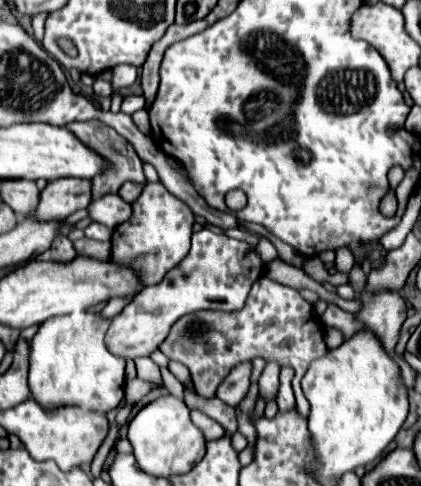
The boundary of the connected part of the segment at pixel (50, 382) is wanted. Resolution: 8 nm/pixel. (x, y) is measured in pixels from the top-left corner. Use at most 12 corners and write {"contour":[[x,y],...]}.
{"contour":[[54,316],[30,338],[28,382],[44,408],[110,412],[124,360],[110,318]]}

